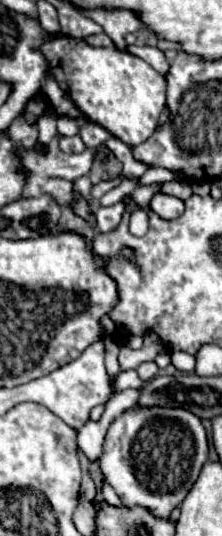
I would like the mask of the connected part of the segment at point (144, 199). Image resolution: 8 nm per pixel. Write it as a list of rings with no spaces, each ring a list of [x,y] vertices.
[[[151,183],[151,185],[145,185],[145,187],[135,189],[135,191],[131,193],[131,197],[133,197],[133,201],[139,203],[139,205],[149,205],[151,197],[157,195],[159,191],[161,191],[161,185],[159,185],[159,183]]]

